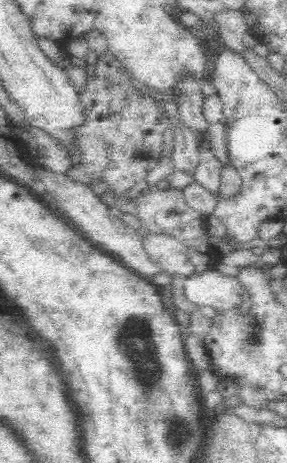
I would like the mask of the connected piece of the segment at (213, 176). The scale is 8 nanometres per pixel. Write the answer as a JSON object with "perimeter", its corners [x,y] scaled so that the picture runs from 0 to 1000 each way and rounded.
{"perimeter":[[[718,279],[693,281],[686,289],[693,346],[672,371],[676,389],[714,402],[714,406],[760,415],[770,350],[735,326],[735,294]]]}

